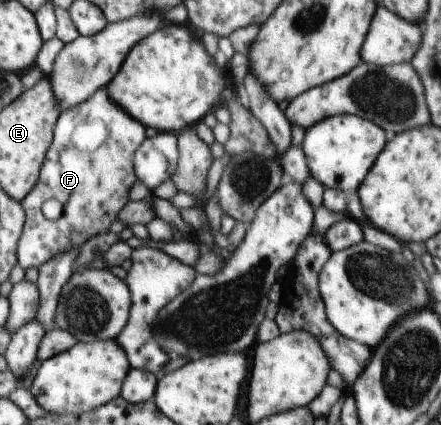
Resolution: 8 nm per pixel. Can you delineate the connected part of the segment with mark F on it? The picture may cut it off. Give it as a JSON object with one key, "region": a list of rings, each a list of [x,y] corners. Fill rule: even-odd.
{"region":[[[105,88],[84,103],[61,111],[38,181],[20,202],[26,219],[16,257],[23,270],[39,268],[62,252],[80,249],[92,236],[109,232],[109,226],[130,201],[131,186],[138,179],[132,156],[147,138],[145,129],[109,98]],[[49,198],[61,202],[62,213],[57,220],[45,218],[41,211],[43,202]]]}

